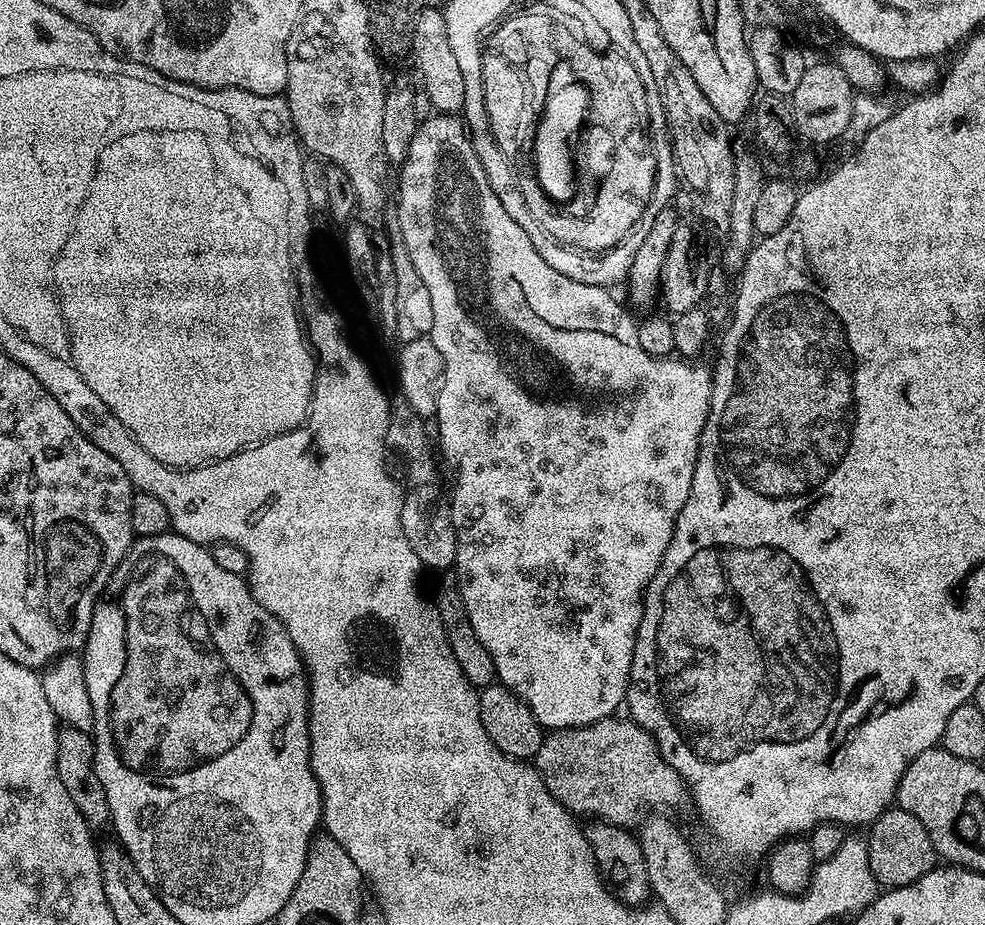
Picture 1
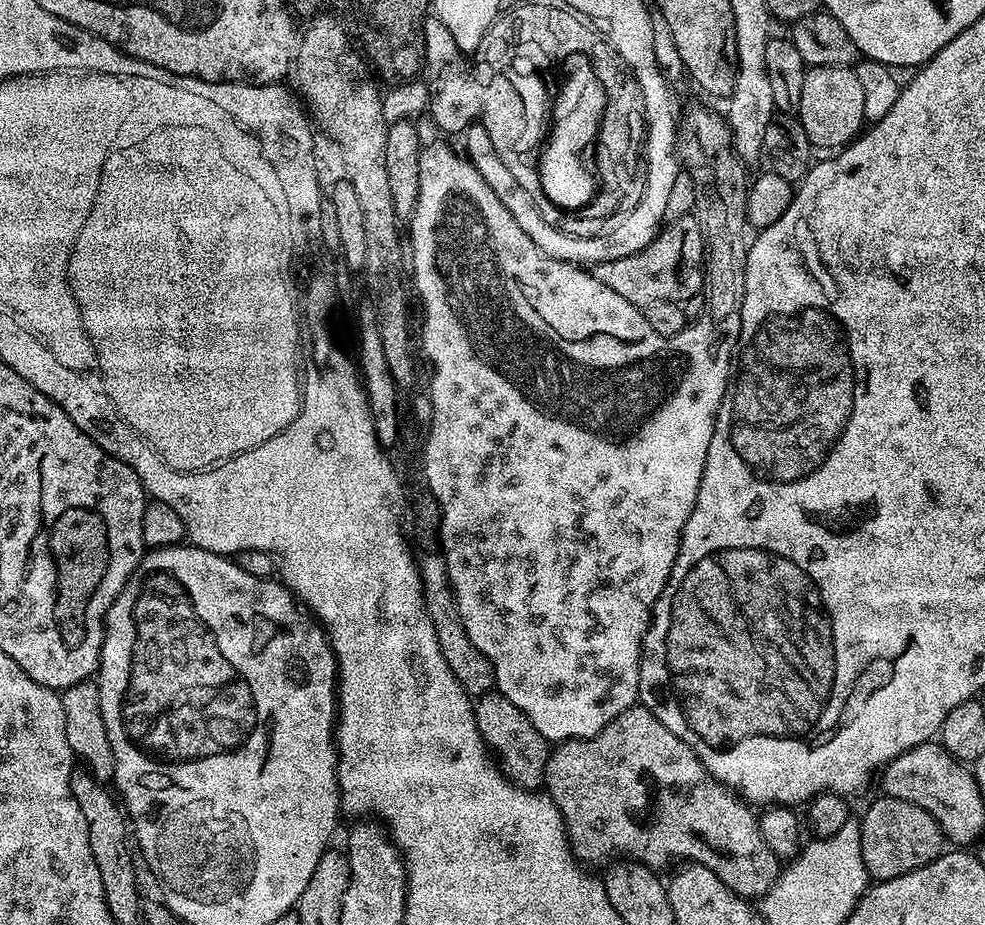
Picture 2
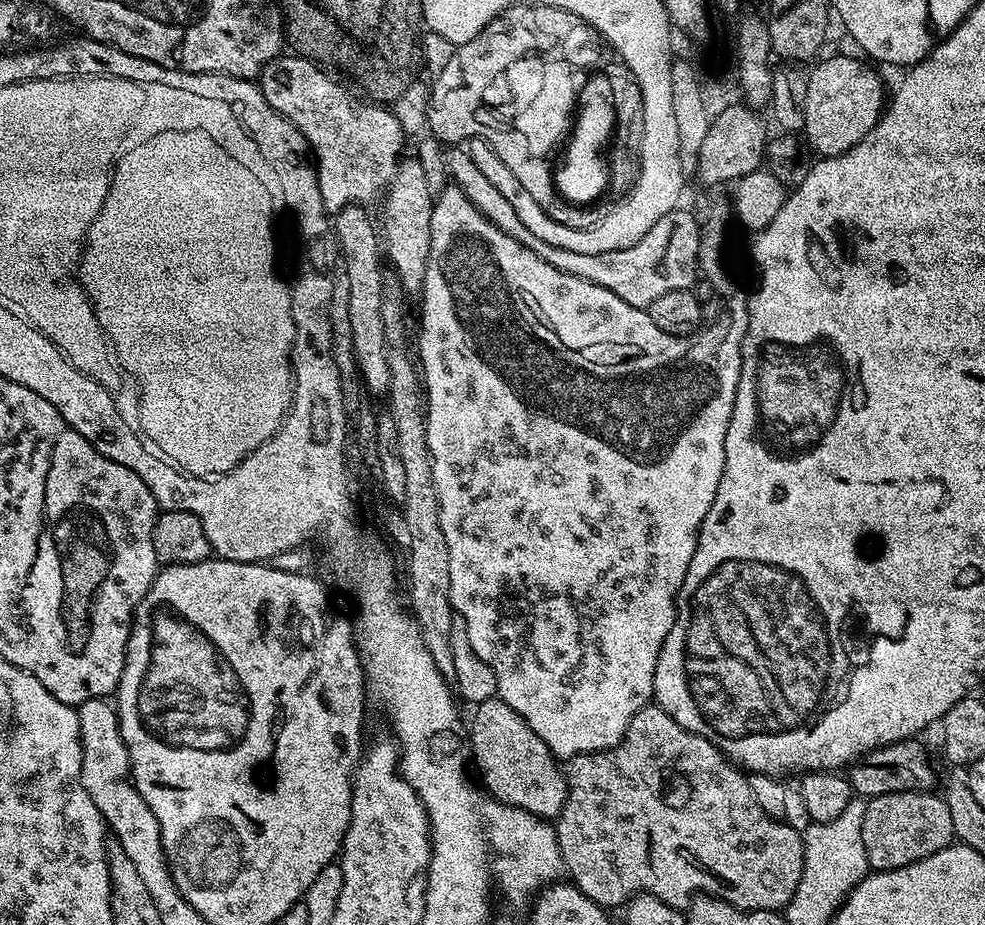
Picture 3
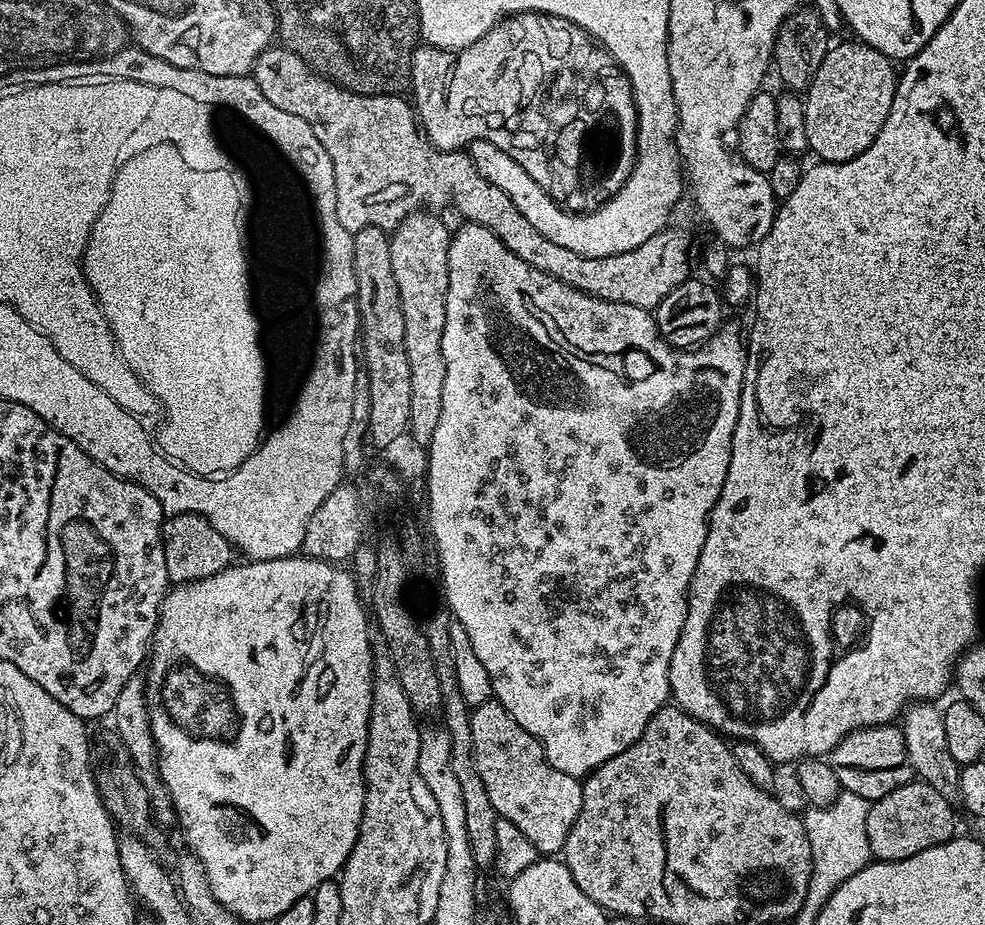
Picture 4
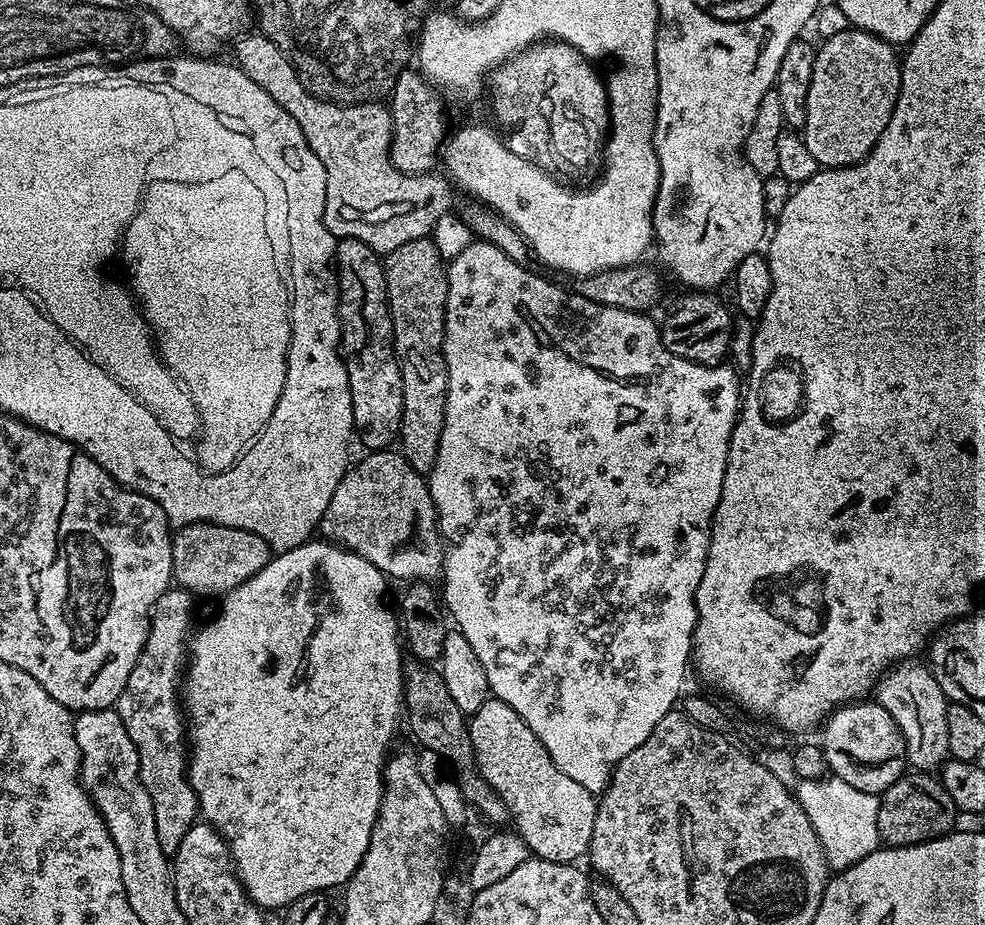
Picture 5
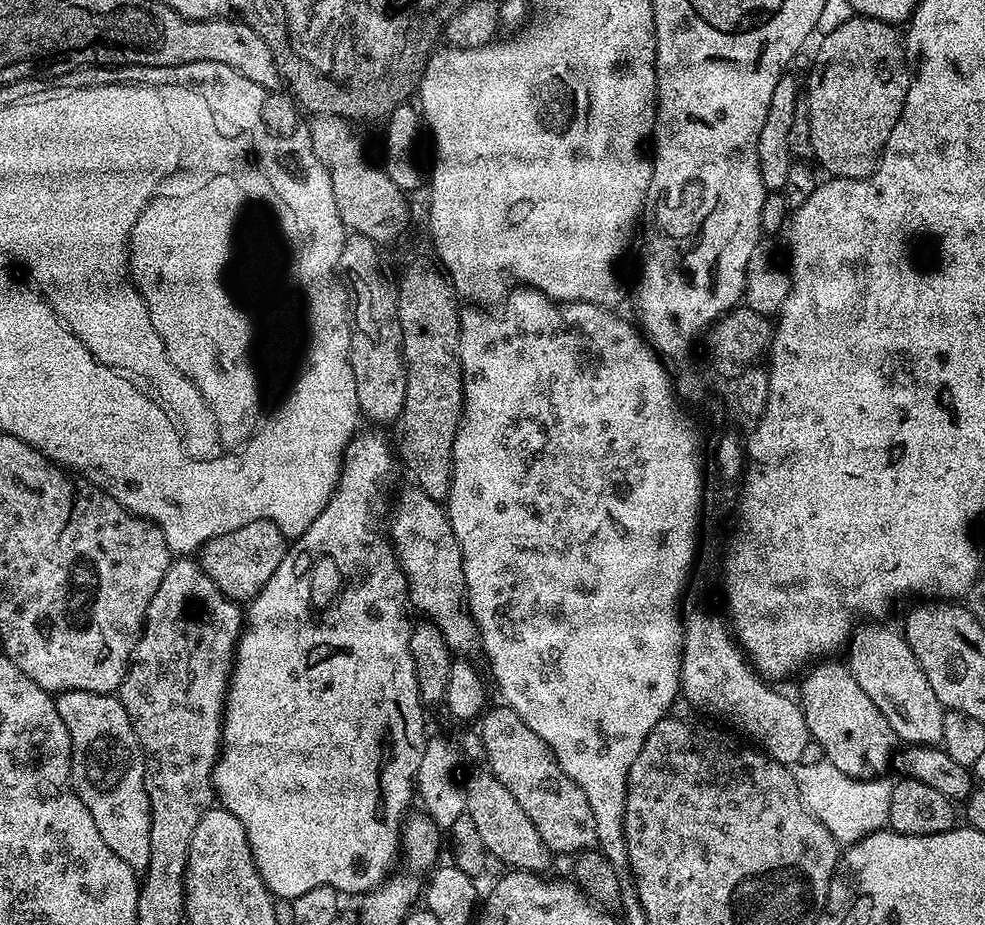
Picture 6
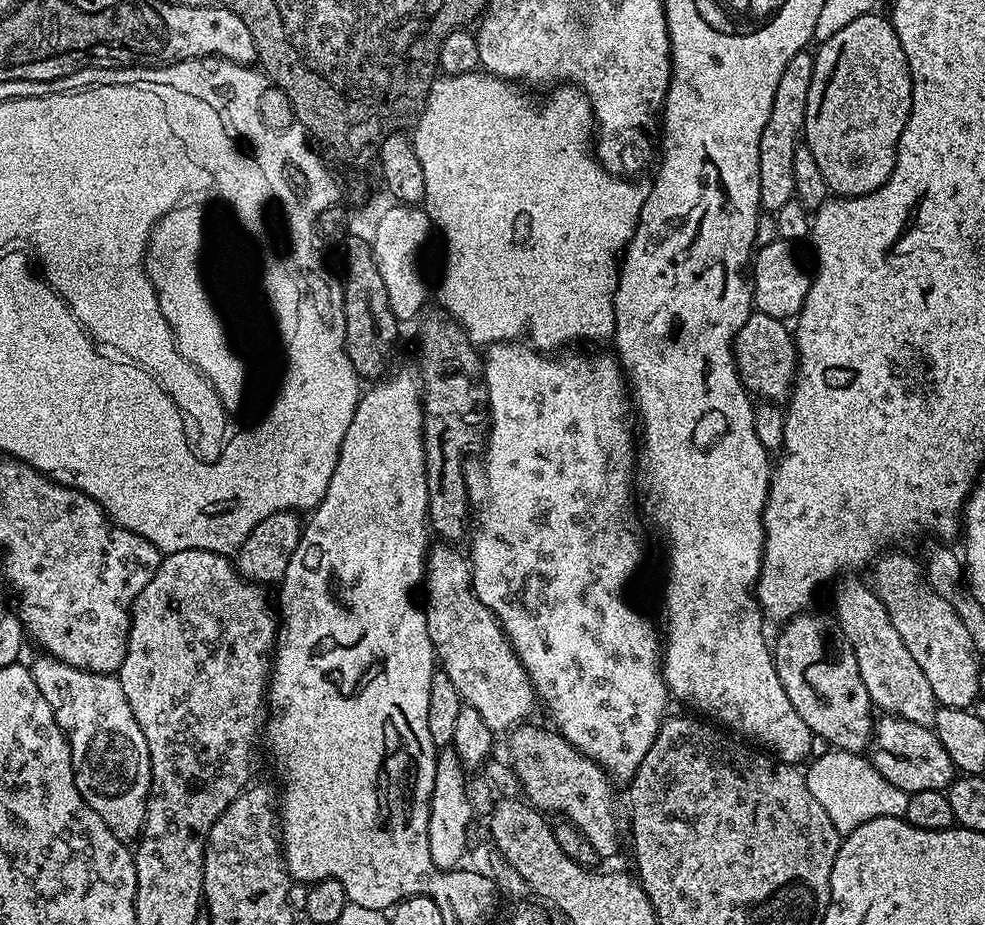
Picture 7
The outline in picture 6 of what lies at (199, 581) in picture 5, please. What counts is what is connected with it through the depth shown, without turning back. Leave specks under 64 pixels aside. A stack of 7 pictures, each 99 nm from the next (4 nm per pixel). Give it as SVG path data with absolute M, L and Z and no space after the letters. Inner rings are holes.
M259 520L206 542L198 553L198 563L223 596L237 602L251 602L260 593L262 586L270 582L270 577L274 570L278 570L289 547L289 541L282 530L274 526L274 522Z

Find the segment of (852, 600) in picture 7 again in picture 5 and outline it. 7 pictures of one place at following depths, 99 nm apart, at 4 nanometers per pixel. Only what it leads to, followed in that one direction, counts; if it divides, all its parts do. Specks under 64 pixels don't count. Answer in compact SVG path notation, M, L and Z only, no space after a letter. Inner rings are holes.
M900 662L889 667L880 677L874 696L899 726L906 742L909 765L925 774L932 774L949 759L946 714L950 701L929 669L923 663L912 663L916 662Z

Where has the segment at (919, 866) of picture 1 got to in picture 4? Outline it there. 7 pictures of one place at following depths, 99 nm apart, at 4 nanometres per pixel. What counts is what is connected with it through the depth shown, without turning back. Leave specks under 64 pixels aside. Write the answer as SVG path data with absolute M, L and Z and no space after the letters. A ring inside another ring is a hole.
M919 778L871 801L866 814L866 838L870 838L873 857L876 860L914 858L914 854L922 854L922 850L930 850L930 846L938 846L953 839L957 832L956 812L952 807L953 801L938 794L934 786Z

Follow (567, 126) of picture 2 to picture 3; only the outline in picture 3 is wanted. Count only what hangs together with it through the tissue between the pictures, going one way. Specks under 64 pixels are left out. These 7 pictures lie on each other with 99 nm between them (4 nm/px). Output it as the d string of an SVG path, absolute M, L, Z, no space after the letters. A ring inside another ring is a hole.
M603 74L589 77L586 86L580 92L577 111L564 151L566 154L555 171L554 178L557 190L563 201L587 206L611 183L611 163L606 155L616 127L613 86Z

